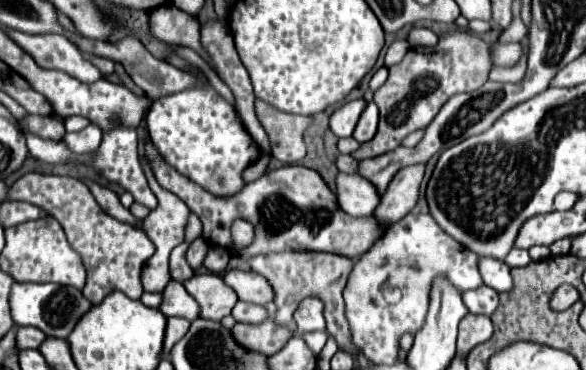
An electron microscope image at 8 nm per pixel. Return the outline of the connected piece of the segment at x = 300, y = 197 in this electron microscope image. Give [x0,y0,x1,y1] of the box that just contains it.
[145,141,385,261]

